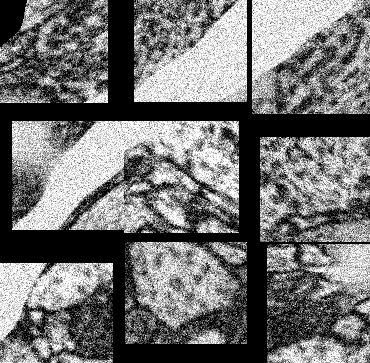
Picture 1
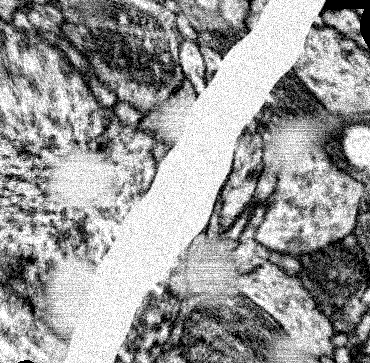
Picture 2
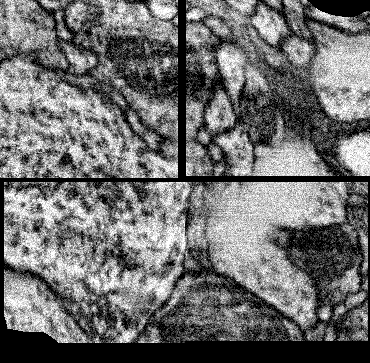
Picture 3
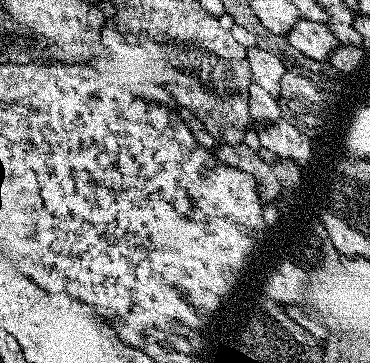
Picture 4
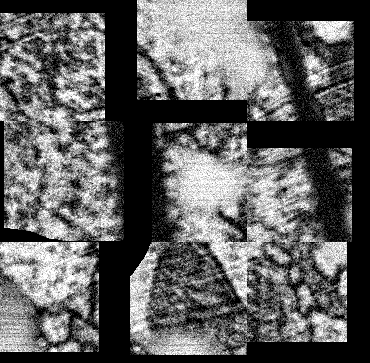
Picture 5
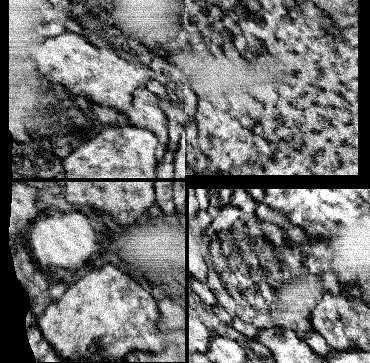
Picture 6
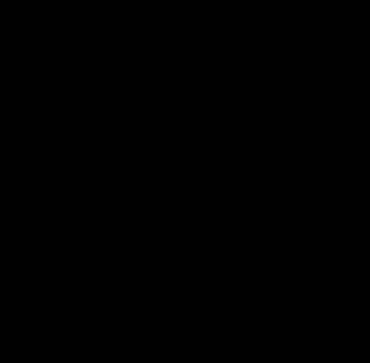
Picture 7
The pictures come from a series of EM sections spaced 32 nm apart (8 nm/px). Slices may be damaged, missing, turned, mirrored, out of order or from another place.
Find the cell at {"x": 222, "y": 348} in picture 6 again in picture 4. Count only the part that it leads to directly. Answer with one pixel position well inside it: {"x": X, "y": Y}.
{"x": 275, "y": 13}

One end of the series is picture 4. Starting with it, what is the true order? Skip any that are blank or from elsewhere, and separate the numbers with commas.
4, 3, 1, 5, 2, 6

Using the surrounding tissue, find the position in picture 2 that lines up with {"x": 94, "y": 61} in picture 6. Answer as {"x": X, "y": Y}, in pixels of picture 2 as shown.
{"x": 281, "y": 311}

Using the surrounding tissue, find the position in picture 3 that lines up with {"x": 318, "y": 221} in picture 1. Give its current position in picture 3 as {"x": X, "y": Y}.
{"x": 142, "y": 128}

